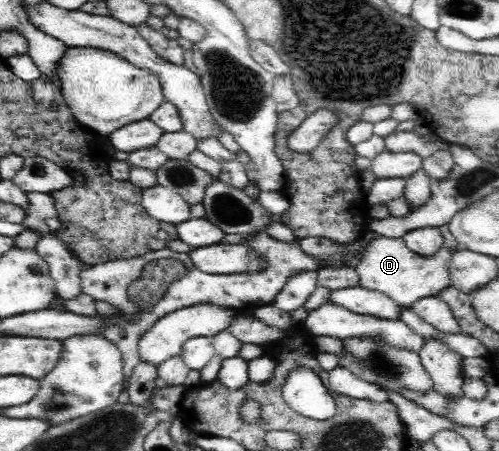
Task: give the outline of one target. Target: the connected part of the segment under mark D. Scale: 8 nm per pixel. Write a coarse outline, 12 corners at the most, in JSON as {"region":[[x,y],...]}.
{"region":[[376,236],[354,271],[357,286],[396,305],[451,286],[442,247],[428,258],[403,239]]}

